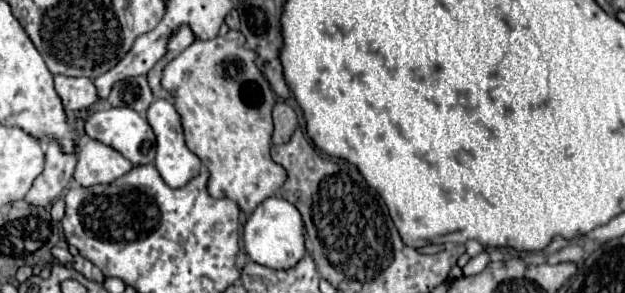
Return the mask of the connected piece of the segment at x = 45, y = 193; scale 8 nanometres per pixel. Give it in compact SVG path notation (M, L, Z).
M49 142L45 150L45 170L35 178L33 188L25 196L25 202L45 206L57 200L73 176L75 164L77 154L63 154L57 142Z

